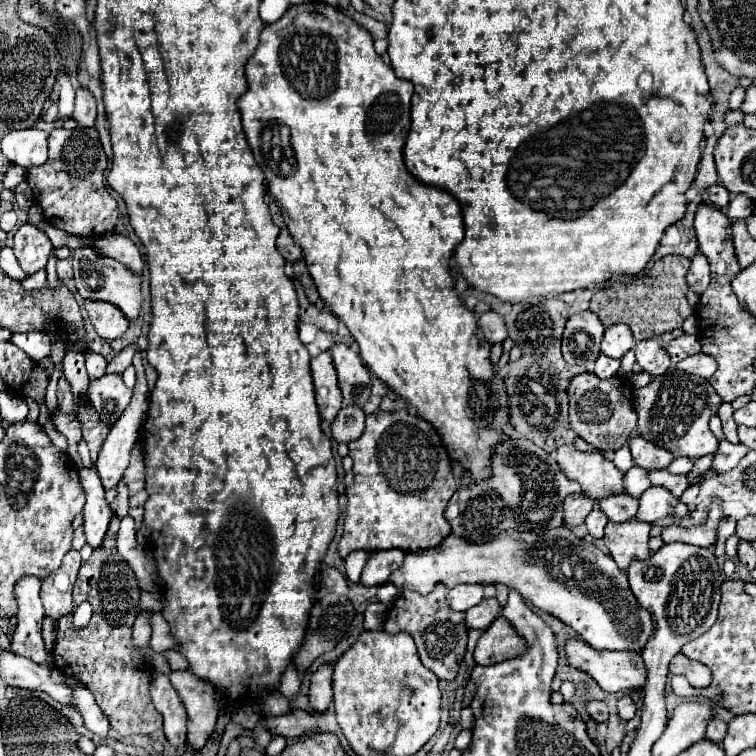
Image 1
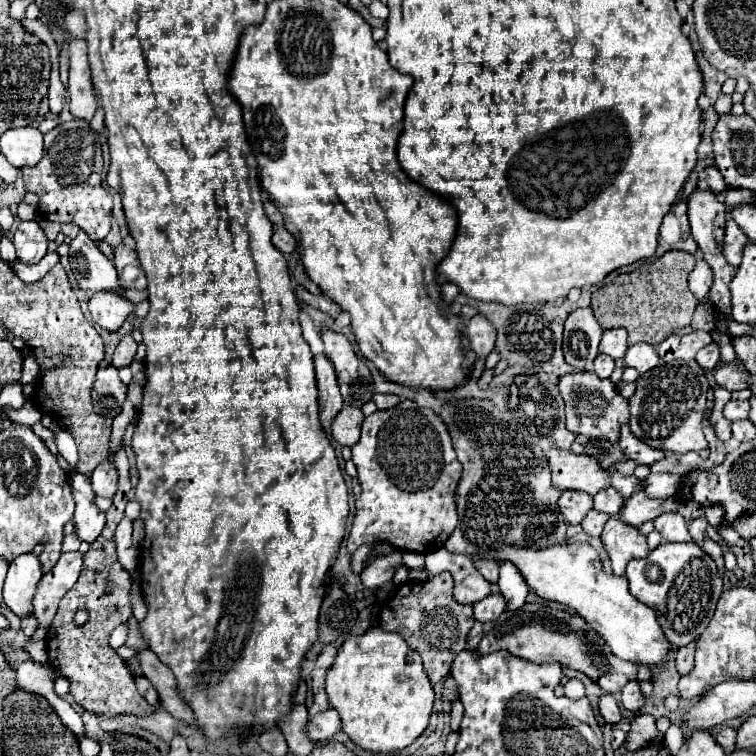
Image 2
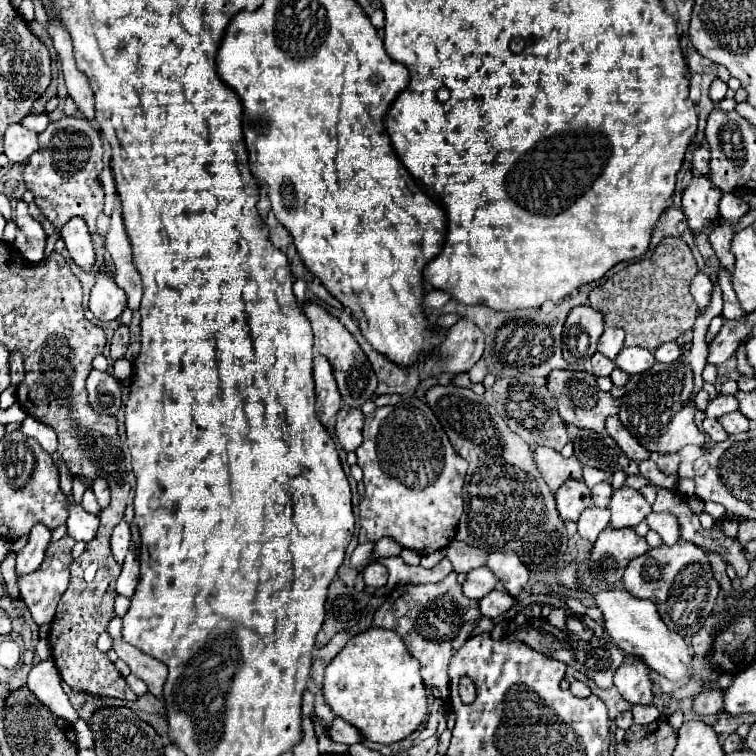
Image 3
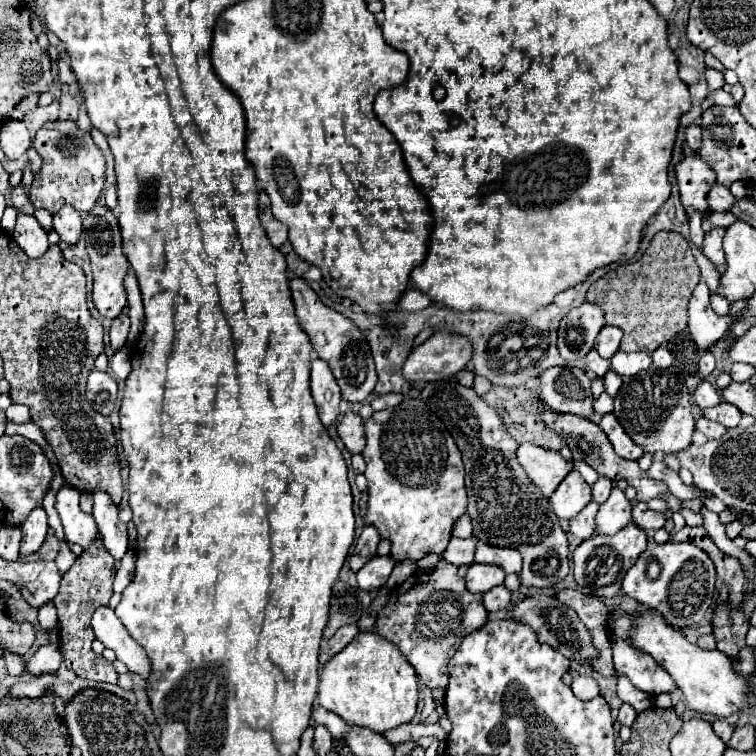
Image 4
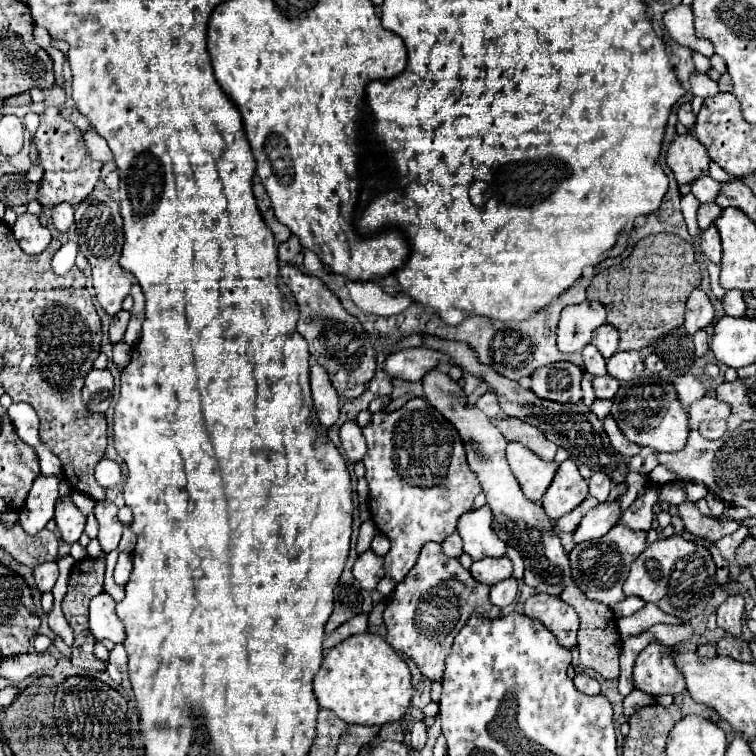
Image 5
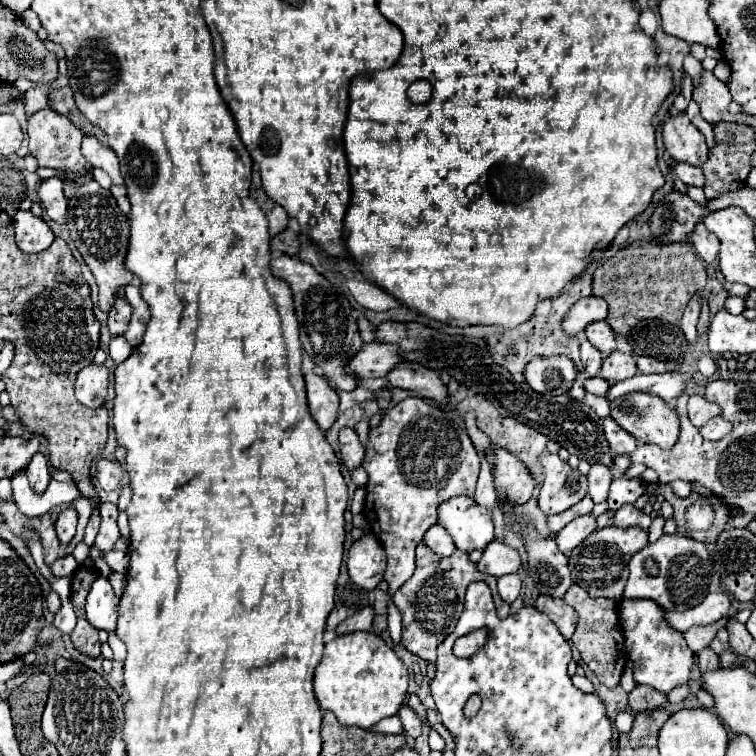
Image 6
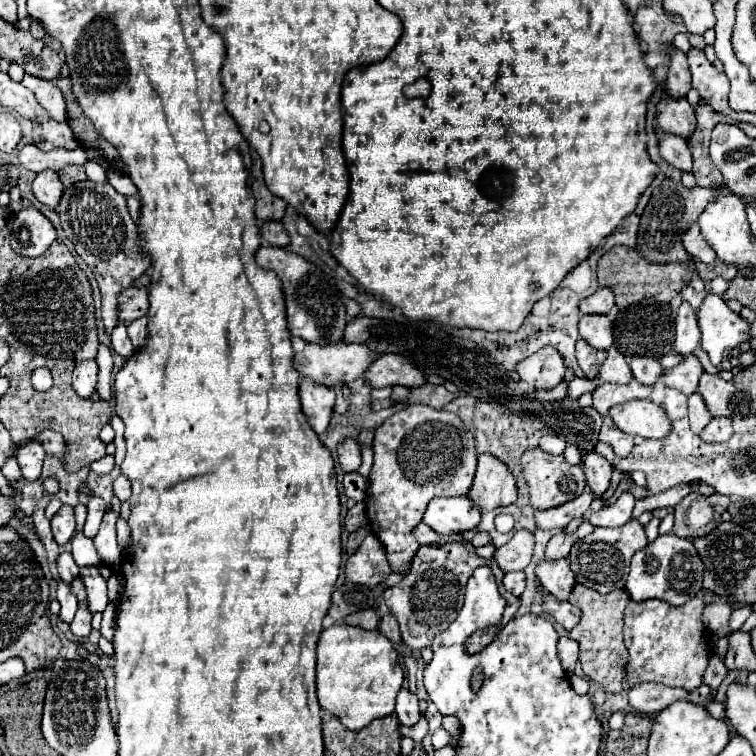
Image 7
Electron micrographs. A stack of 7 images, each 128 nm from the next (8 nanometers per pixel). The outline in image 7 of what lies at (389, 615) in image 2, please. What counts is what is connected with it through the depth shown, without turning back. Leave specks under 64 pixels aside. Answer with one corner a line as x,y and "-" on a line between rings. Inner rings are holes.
458,542
454,546
442,546
442,548
438,548
438,556
436,556
436,552
434,552
434,556
430,556
430,562
422,562
422,560
414,558
410,574
406,578
402,578
396,586
384,590
384,600
400,624
404,646
412,648
414,652
424,650
432,644
432,640
438,632
446,630
456,620
456,614
464,602
466,582
478,566
488,566
492,570
496,584
498,584
498,590
500,590
502,598
506,600
506,614
502,614
500,626
504,622
508,624
508,620
514,618
514,614
520,606
520,600
504,590
504,586
502,586
504,572
498,568
498,564
494,560
486,560
486,558
476,556
474,546
468,542
466,544
-
404,612
410,612
410,614
404,614

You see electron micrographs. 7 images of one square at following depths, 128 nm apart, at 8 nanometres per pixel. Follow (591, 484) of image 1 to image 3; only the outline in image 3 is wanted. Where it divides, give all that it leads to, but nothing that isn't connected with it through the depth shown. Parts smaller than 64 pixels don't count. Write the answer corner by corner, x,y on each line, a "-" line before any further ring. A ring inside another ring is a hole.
538,446
534,450
534,460
552,492
556,492
570,478
582,480
582,464
574,456
564,458
560,452
548,446

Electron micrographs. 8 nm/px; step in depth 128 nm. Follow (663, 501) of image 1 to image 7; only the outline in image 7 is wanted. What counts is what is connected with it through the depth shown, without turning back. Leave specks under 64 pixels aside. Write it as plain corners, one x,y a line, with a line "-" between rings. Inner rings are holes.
560,532
560,534
552,536
552,540
546,546
546,558
548,560
566,558
570,554
570,548
574,546
576,540
578,540
576,534
566,534
566,532

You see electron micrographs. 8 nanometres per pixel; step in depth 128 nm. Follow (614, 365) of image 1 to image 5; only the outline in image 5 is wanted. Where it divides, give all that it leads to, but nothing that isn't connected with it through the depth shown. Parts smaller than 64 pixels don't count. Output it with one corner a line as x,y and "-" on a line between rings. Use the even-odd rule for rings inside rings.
588,344
588,348
582,350
582,356
584,356
586,370
588,370
592,376
602,376
602,374
606,374
606,360
602,358
602,354
598,352
598,348
596,348
594,344

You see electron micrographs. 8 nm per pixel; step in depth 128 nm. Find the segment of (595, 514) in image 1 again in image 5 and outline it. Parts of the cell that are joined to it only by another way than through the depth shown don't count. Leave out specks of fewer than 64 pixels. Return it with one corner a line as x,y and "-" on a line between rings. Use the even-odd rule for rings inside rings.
588,496
578,508
574,508
572,512
568,512
566,516
562,516
560,520
558,520
558,524
556,524
556,528
558,530
562,530
562,532
574,532
576,528
578,528
578,524
580,524
580,520
584,518
584,514
588,512
588,510
592,510
594,506
596,506
598,502
592,498
592,496

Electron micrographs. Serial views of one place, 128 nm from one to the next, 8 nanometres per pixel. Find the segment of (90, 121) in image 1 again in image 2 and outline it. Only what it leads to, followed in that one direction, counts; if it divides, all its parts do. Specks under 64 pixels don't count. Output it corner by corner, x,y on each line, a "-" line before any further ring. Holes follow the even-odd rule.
70,40
70,114
80,120
92,120
98,104
92,94
92,80
88,68
88,48
82,40

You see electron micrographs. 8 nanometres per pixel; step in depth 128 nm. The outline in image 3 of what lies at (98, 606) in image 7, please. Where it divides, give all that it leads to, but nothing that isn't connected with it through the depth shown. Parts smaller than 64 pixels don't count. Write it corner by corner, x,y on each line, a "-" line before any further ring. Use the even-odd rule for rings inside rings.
112,618
110,624
108,624
108,632
114,638
114,650
116,650
118,658
122,658
130,666
134,676
138,676
140,680
144,680
148,684
148,690
156,698
160,698
162,692
164,692
166,678
168,678
166,664
162,664
160,660
144,654
142,650
136,650
132,644
124,642
122,634
120,634
120,628
122,628
120,618

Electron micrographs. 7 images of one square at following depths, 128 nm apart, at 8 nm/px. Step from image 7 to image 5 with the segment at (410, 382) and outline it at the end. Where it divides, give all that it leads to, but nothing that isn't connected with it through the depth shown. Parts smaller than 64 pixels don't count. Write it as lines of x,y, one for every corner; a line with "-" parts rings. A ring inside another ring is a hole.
432,370
430,374
424,376
422,386
424,386
424,398
428,400
428,404
432,404
458,430
462,444
466,448
468,466
472,468
472,472
476,472
482,492
486,494
486,502
492,510
492,528
496,528
496,534
500,540
506,538
506,544
516,548
524,558
524,564
526,564
524,582
536,588
538,592
560,596
560,592
572,580
568,556
562,548
560,538
554,532
552,520
546,516
542,508
542,502
528,500
518,480
512,476
512,470
506,462
508,440
504,438
504,434
500,434
500,430
496,430
492,420
482,410
468,404
468,396
464,388
460,388
458,382
454,382
444,372

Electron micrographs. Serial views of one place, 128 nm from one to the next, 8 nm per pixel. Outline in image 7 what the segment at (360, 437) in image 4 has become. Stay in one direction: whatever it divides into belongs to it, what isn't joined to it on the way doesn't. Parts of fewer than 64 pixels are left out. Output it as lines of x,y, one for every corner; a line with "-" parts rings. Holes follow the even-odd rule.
344,438
338,444
338,462
344,472
356,472
360,466
360,446
354,438

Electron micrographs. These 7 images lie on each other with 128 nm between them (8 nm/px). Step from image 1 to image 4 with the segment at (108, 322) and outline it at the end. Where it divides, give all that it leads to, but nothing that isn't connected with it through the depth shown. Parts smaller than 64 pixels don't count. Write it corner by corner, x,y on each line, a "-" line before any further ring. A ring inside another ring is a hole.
96,204
96,208
84,218
86,224
88,222
96,222
98,226
86,228
86,250
92,262
92,274
94,274
94,290
92,290
92,302
96,306
96,310
106,316
106,318
116,318
122,308
126,306
126,292
124,292
124,276
128,272
128,260
122,252
122,236
120,236
120,228
118,228
118,220
116,216
106,208
-
104,226
104,228
102,228

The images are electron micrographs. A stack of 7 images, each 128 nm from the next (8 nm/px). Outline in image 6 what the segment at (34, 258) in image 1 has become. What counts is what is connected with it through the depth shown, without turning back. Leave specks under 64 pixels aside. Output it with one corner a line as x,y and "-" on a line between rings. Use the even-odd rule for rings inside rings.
18,210
14,216
14,228
16,228
16,244
26,254
36,254
46,250
54,242
54,234
48,228
48,224
34,216
32,212

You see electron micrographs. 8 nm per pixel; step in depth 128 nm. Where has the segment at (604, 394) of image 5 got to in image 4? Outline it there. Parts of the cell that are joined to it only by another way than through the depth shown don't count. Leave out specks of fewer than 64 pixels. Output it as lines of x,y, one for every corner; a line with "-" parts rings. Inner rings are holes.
610,370
610,372
604,376
604,386
606,386
606,392
608,392
610,396
616,396
616,392
620,390
620,384
622,384
622,378
620,378
618,372

